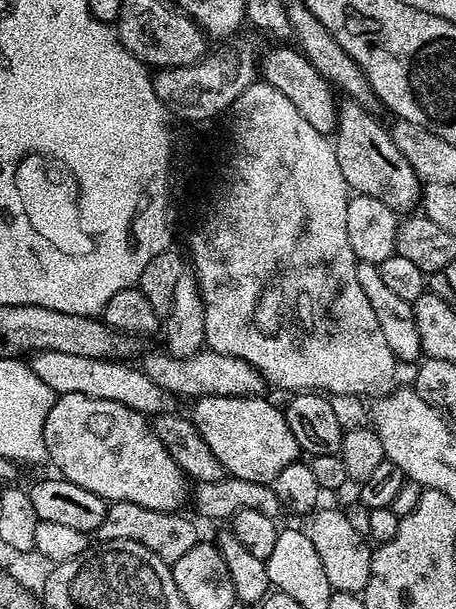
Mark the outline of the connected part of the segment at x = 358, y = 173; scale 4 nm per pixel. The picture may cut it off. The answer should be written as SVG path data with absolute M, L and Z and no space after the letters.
M344 96L339 101L337 127L333 134L333 144L337 155L337 164L341 166L341 175L345 175L348 190L361 196L372 196L379 199L396 211L411 211L420 204L421 182L418 174L401 155L397 143L393 143L388 126L382 125L375 118L376 114L364 105L358 105L352 97Z

